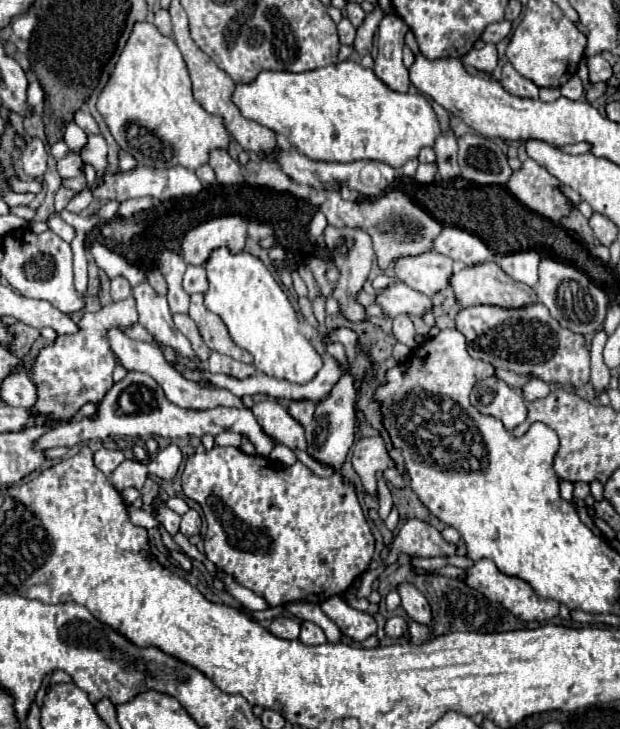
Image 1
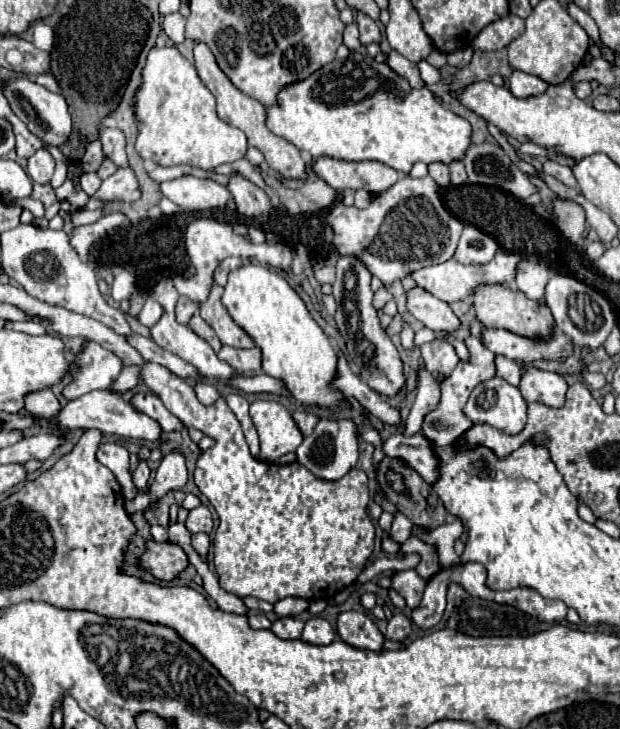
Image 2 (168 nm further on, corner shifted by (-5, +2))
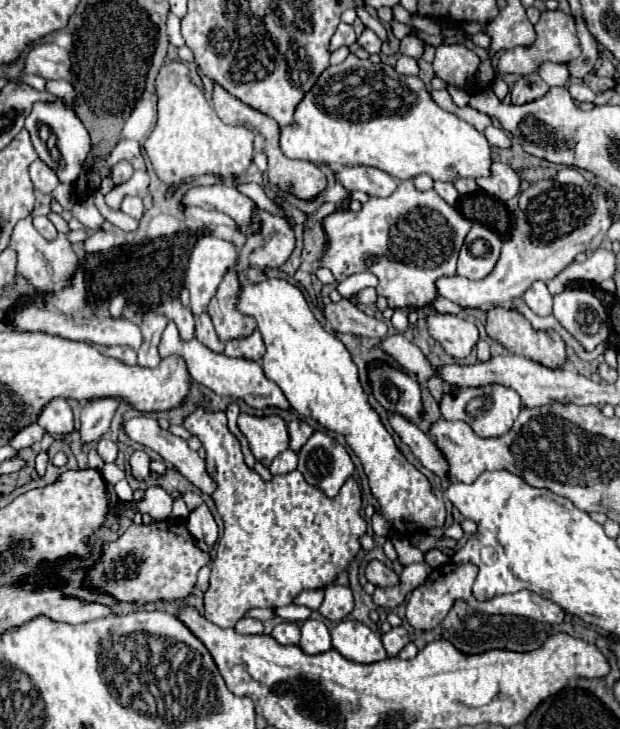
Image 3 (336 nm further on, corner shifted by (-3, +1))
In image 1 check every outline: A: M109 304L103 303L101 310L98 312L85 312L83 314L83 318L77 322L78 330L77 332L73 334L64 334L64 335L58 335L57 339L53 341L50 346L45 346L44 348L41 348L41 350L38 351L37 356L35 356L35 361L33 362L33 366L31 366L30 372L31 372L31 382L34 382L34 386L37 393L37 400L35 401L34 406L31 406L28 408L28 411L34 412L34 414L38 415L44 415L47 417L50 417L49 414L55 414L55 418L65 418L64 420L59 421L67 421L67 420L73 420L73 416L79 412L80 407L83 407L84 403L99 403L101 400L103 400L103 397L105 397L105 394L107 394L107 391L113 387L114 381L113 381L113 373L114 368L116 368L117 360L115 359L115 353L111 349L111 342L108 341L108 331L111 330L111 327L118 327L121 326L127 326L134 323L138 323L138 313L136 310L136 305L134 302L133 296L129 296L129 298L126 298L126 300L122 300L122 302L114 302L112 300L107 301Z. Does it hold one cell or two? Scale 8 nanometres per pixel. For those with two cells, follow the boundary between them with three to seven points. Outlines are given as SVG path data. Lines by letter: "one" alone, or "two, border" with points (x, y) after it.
A: one

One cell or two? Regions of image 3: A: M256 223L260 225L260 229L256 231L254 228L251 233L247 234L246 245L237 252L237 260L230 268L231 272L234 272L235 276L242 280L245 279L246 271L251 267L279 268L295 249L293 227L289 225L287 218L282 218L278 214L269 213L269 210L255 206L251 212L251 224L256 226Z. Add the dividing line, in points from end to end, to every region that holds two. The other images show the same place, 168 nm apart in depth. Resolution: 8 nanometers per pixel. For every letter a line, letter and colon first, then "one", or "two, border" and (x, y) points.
A: one

